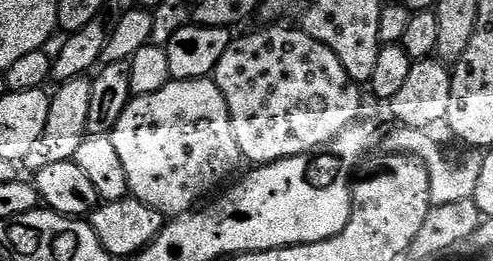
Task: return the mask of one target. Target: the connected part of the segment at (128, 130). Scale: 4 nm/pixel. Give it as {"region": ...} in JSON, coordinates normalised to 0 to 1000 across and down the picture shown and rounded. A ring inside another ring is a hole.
{"region":[[[430,299],[351,307],[312,360],[262,383],[256,421],[247,421],[247,452],[239,452],[223,517],[231,563],[247,602],[247,640],[256,648],[262,739],[333,835],[381,824],[408,774],[420,770],[452,690],[469,693],[481,670],[479,640],[491,628],[483,529],[475,529],[475,483],[467,467],[458,375],[450,375],[450,345],[442,345],[436,303]]]}

